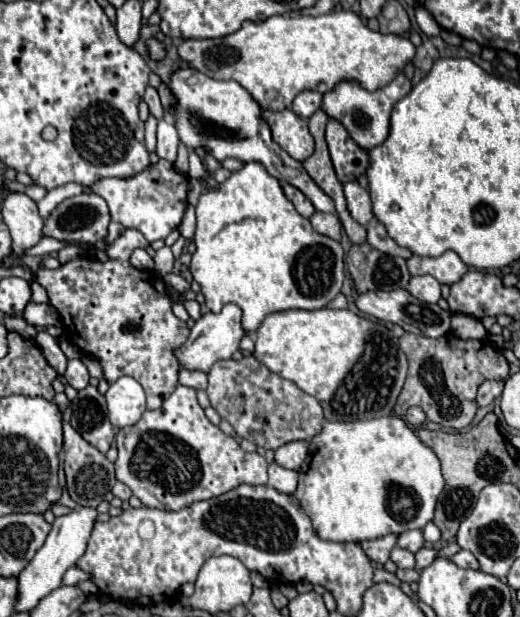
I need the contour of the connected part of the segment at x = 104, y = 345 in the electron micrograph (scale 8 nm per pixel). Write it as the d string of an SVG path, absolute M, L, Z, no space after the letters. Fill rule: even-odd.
M127 228L111 246L109 246L109 260L99 262L97 258L89 256L77 256L75 260L69 260L61 264L55 270L39 268L35 272L35 280L47 290L49 304L59 312L63 330L67 338L85 354L91 354L99 360L103 368L103 378L113 384L121 376L135 378L145 394L147 394L147 408L155 410L161 408L161 404L173 394L177 388L177 372L179 372L179 360L175 356L175 350L181 348L189 336L189 328L185 322L173 316L171 312L171 296L167 294L165 282L159 274L139 270L129 262L129 256L135 248L143 246L143 234L135 228Z

